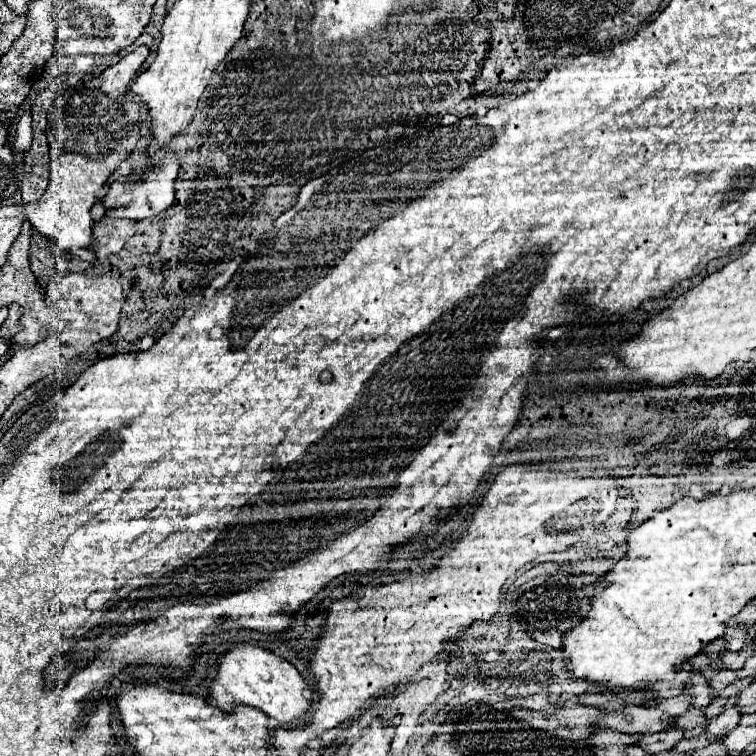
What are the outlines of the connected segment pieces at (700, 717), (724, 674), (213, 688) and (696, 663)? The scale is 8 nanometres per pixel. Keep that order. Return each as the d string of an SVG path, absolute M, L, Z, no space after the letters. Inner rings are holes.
M693 708L677 718L673 718L673 728L677 730L683 730L685 736L695 736L701 732L701 728L707 724L707 718L705 714L699 710L699 708Z
M715 670L713 676L709 678L709 686L711 686L715 692L719 692L719 690L723 690L727 684L731 684L733 680L735 680L735 672L733 672L733 670Z
M249 642L229 644L229 650L219 656L217 674L209 686L209 696L215 698L217 706L231 712L235 704L249 704L273 716L281 724L297 722L311 700L305 698L305 682L293 664L279 658L275 652Z
M699 653L695 657L690 658L687 663L691 670L705 672L705 670L707 670L707 666L711 664L711 660L704 653Z

